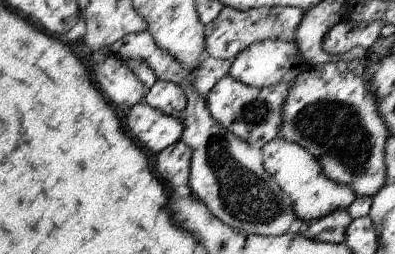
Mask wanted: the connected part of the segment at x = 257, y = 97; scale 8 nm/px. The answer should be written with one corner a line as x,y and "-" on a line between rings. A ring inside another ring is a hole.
227,74
207,94
206,105
215,122
224,126
243,142
262,149
278,136
279,128
283,123
281,118
283,102
286,102
291,86
293,81
289,84
282,82
275,86
258,89
247,86
246,83
239,82
238,79

